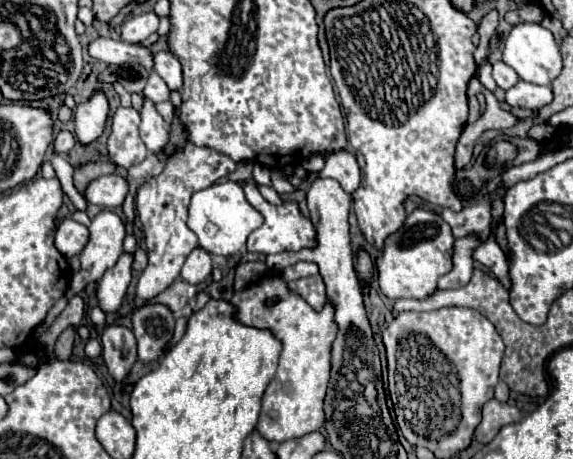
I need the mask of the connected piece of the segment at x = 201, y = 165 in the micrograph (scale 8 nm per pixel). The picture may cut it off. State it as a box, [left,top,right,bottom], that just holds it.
[133,143,235,309]

